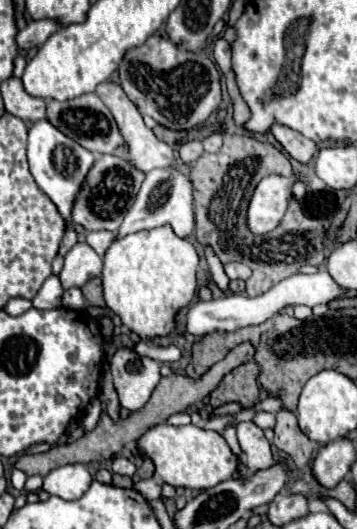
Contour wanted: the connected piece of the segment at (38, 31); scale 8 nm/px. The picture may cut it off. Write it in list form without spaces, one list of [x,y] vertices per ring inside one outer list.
[[[52,18],[44,20],[30,20],[24,30],[18,32],[16,42],[20,48],[40,48],[54,32],[58,32],[60,24]]]

